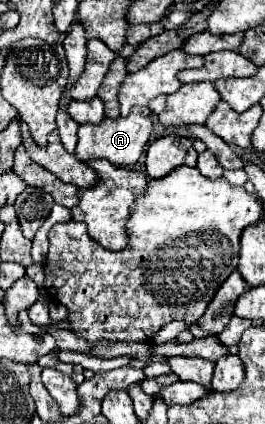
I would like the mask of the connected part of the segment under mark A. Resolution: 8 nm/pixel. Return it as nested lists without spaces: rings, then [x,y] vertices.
[[[134,107],[128,117],[118,119],[104,119],[98,125],[80,125],[78,127],[78,147],[76,147],[76,159],[88,161],[88,159],[108,159],[114,165],[120,167],[132,167],[140,161],[140,155],[144,147],[148,145],[148,137],[152,133],[152,121],[148,117],[146,107]]]

